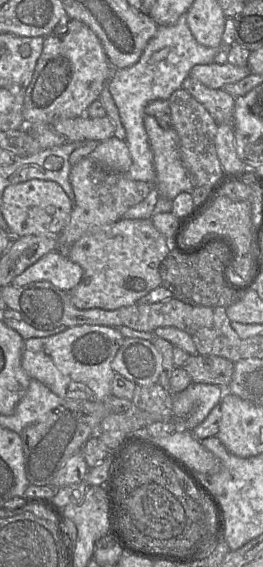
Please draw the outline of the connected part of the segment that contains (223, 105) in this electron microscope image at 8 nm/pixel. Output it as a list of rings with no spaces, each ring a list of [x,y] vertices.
[[[191,76],[185,78],[182,88],[207,109],[218,125],[233,123],[235,97],[224,89],[210,89]]]

